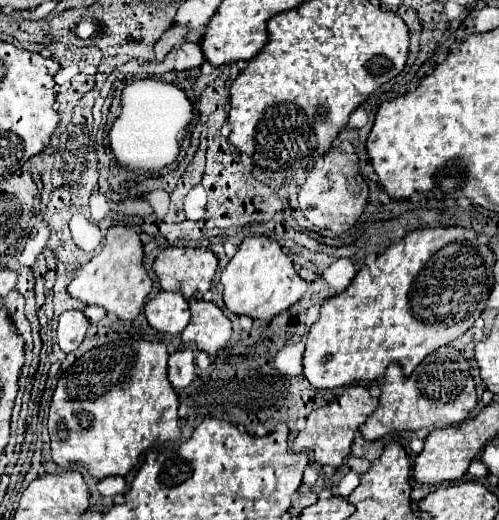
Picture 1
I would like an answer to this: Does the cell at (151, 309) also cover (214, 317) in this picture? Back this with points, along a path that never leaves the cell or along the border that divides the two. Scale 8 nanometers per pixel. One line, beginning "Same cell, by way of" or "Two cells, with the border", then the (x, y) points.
Two cells, with the border (179, 337), (181, 333), (184, 331), (184, 328), (188, 326), (191, 320), (189, 301)

